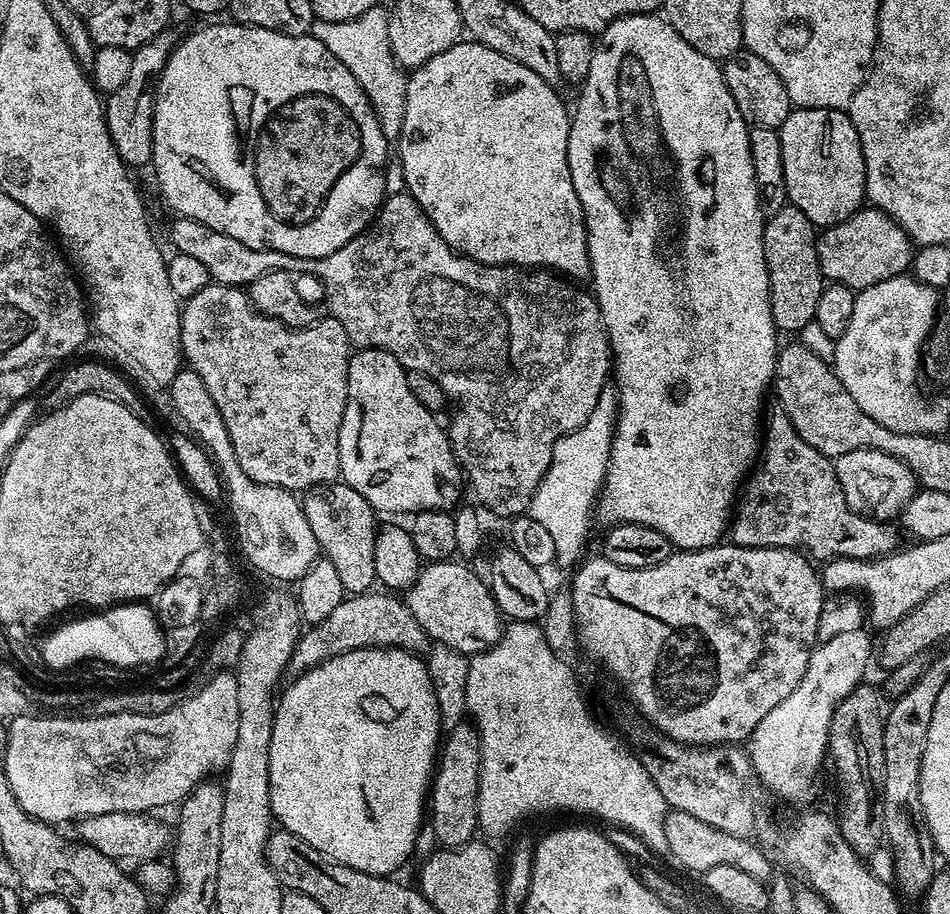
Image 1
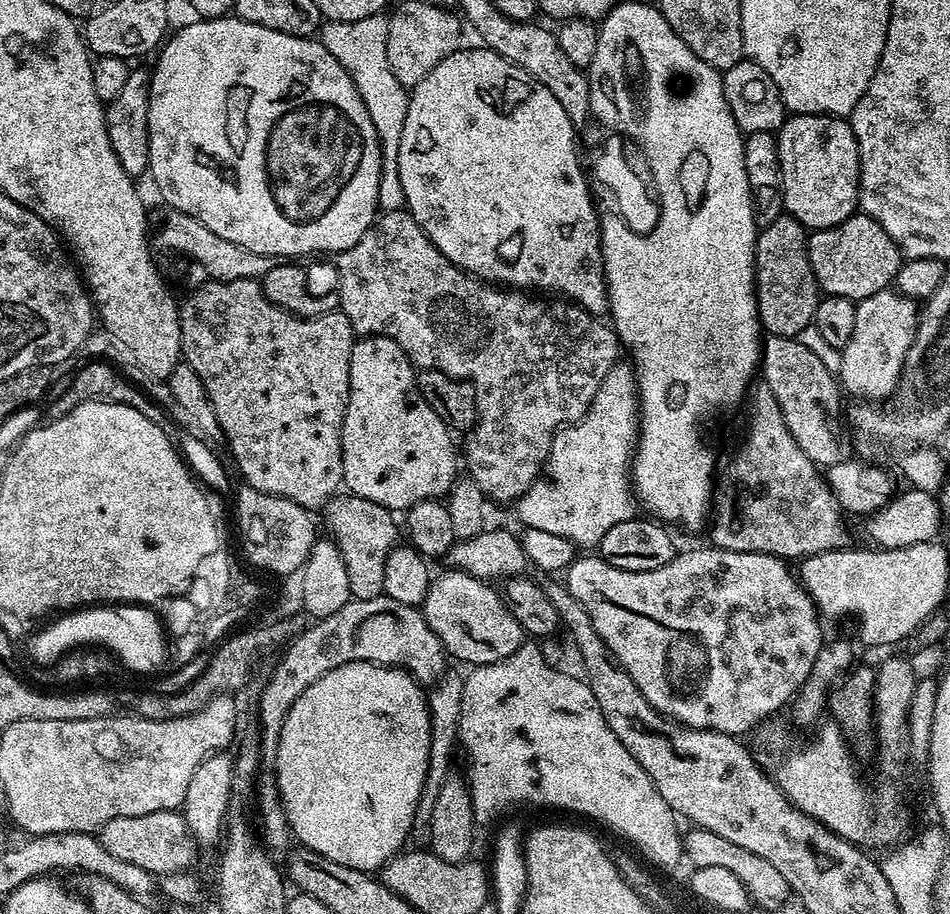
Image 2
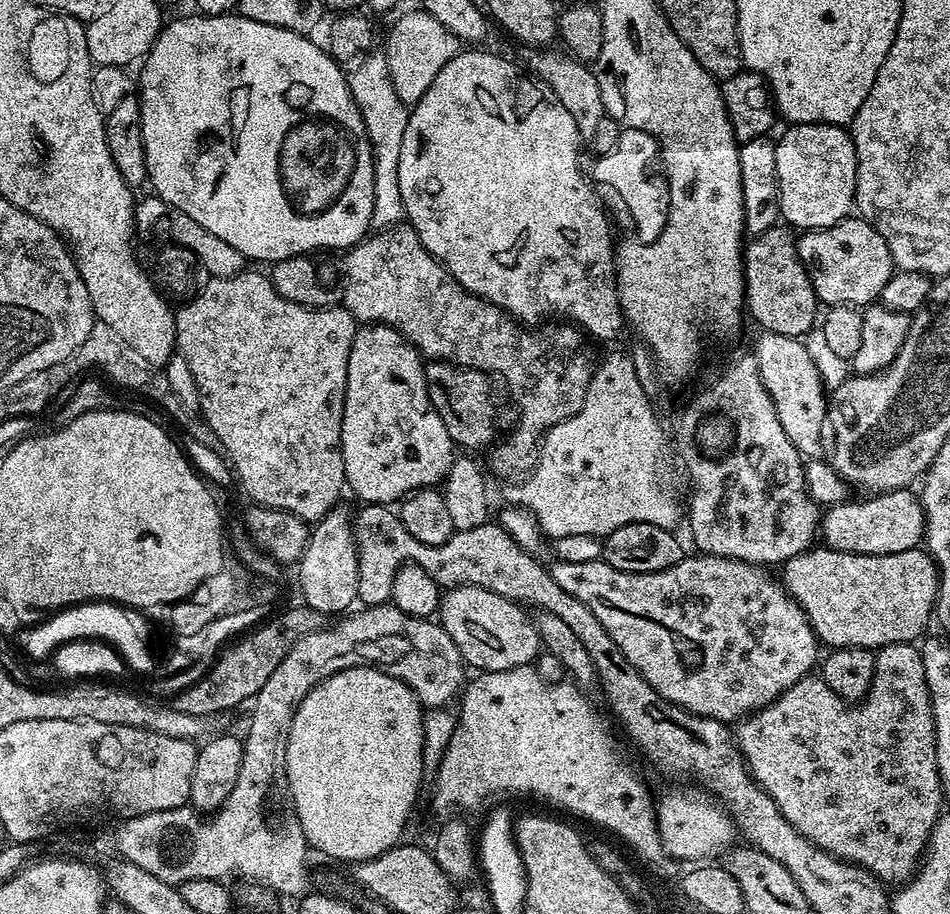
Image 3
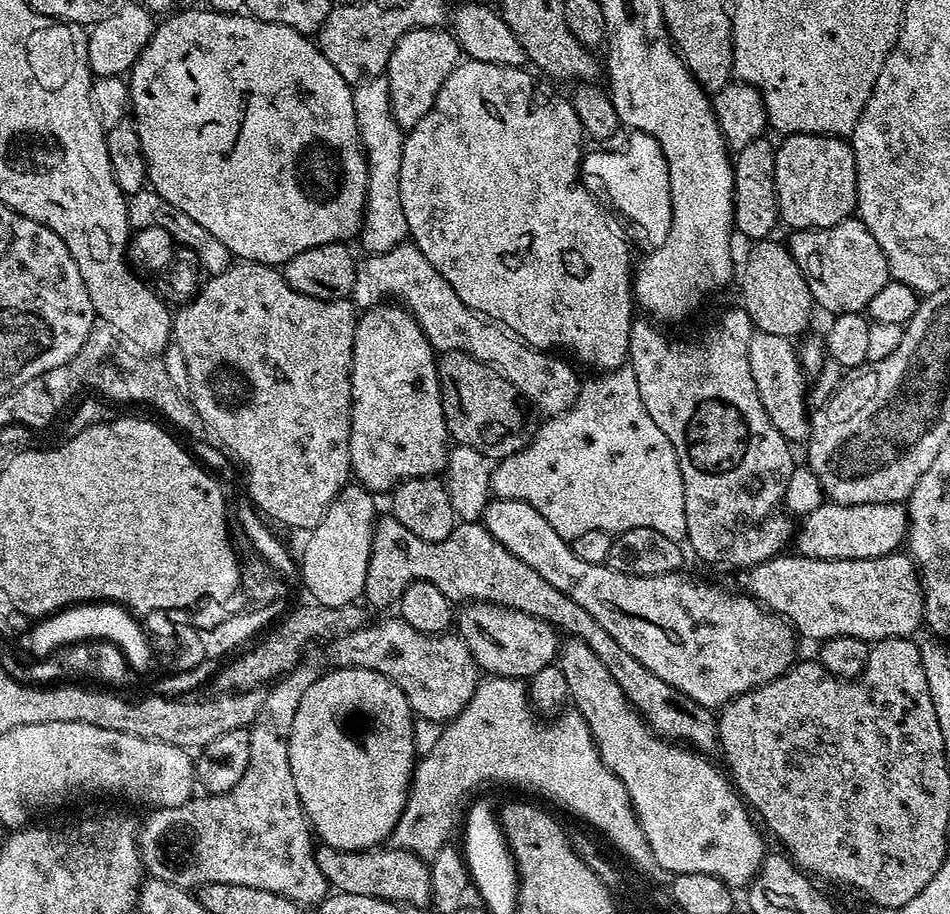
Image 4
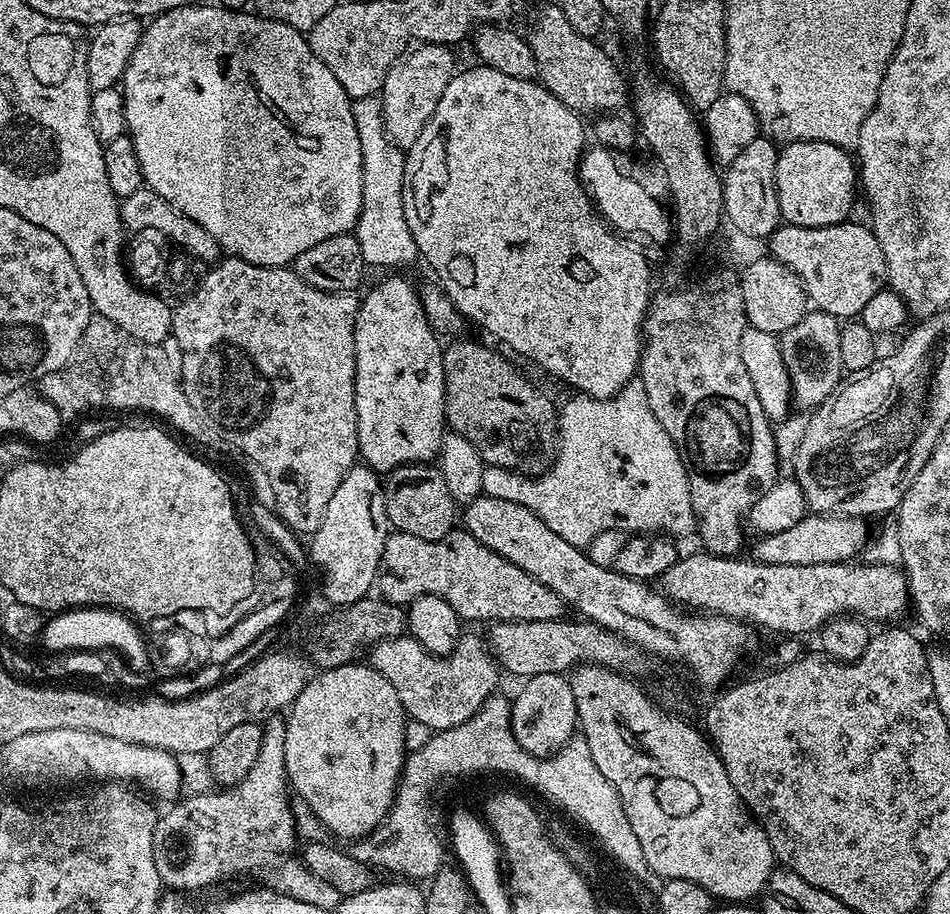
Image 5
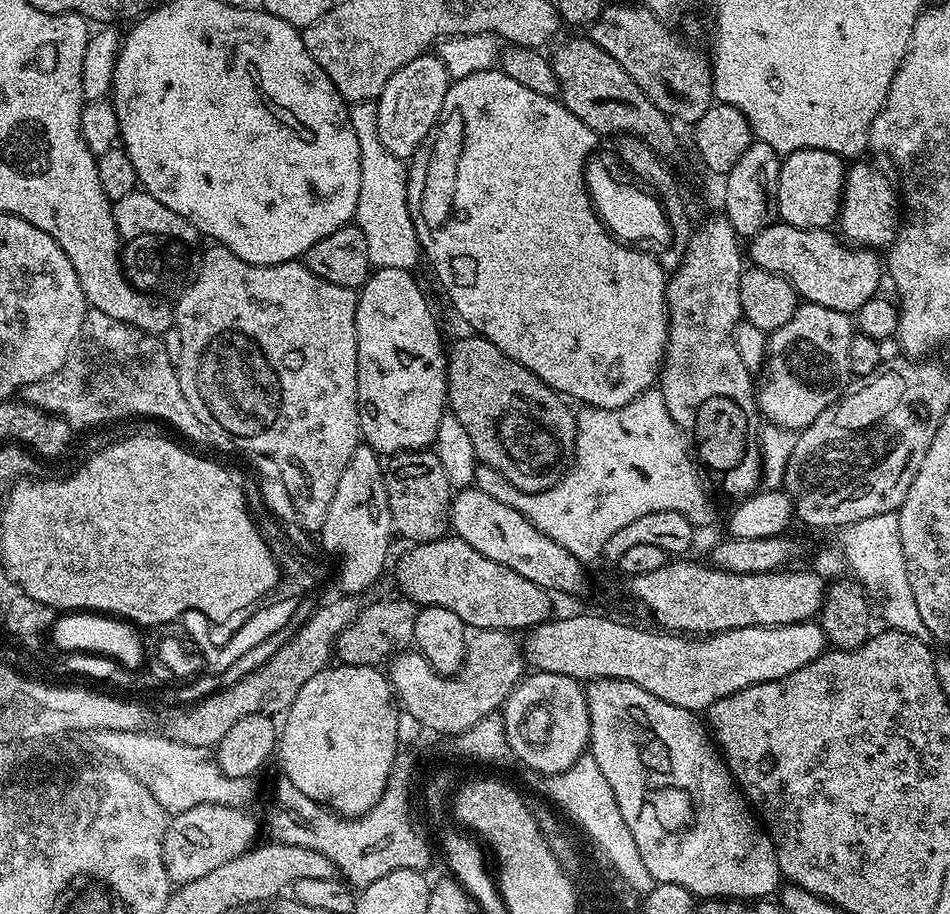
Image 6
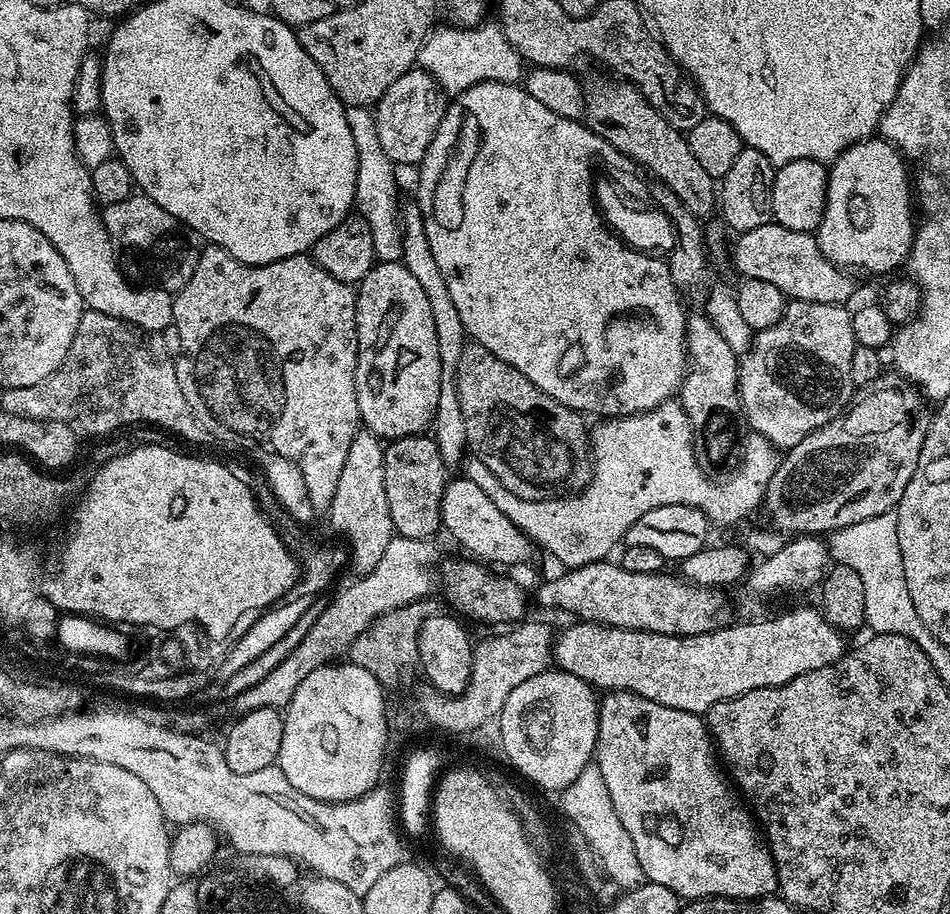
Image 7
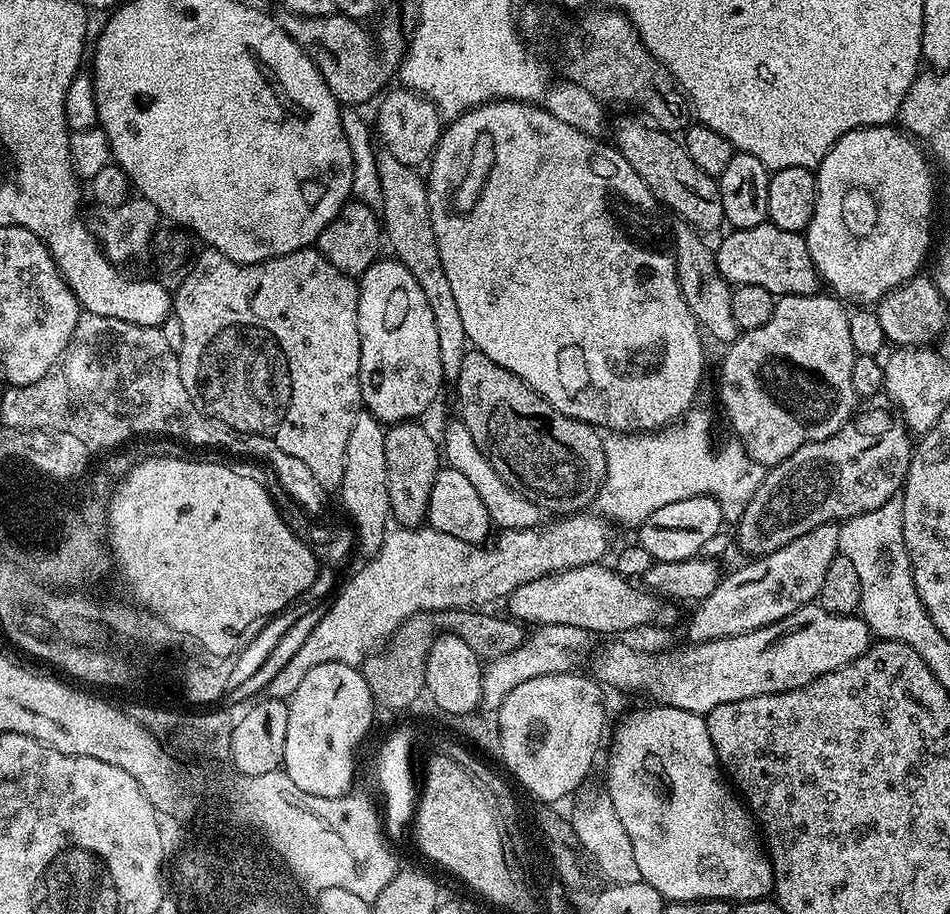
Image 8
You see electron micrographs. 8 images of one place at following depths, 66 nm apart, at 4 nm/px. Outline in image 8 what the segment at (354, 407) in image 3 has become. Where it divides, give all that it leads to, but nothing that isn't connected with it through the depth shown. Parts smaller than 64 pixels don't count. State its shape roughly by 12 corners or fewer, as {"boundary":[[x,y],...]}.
{"boundary":[[395,258],[358,278],[362,405],[415,421],[445,383],[433,311]]}

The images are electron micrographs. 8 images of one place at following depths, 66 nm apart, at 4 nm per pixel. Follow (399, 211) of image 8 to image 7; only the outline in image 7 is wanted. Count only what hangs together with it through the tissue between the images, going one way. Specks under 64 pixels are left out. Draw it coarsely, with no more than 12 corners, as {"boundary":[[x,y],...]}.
{"boundary":[[415,203],[400,212],[402,257],[429,301],[440,382],[432,437],[445,467],[466,456],[456,386],[468,335]]}

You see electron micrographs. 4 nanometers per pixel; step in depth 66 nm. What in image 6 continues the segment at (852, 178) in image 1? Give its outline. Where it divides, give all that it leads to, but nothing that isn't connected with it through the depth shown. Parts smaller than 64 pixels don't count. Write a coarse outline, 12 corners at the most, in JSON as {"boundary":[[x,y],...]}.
{"boundary":[[830,150],[781,159],[778,216],[795,228],[837,223],[845,161]]}

